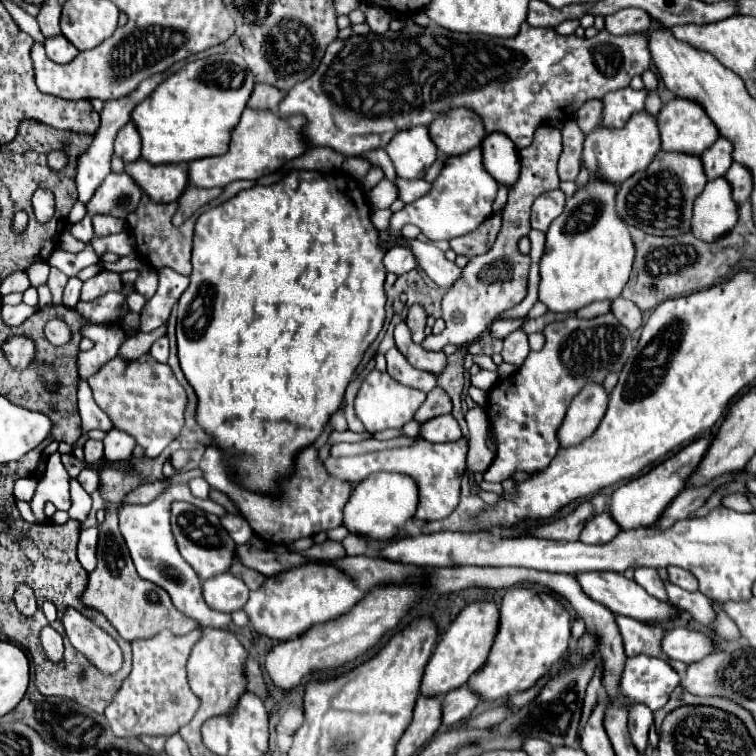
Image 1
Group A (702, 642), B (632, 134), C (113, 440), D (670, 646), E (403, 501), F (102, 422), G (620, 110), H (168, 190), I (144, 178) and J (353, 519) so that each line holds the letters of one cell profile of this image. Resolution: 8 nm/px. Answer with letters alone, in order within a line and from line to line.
A D
B
C
E J
F
G
H I

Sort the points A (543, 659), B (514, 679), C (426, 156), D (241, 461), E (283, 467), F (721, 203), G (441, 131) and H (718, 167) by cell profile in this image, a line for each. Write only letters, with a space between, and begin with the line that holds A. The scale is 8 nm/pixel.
A B
C
D E
F
G
H

